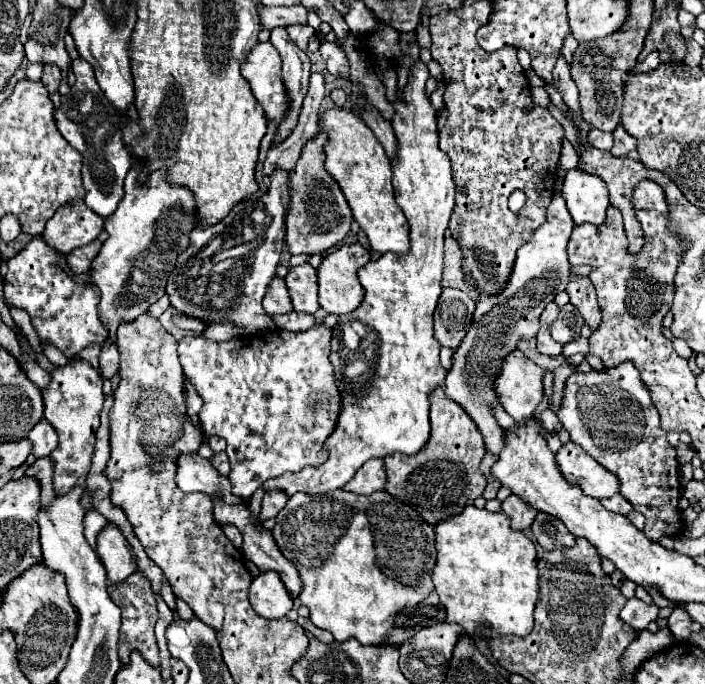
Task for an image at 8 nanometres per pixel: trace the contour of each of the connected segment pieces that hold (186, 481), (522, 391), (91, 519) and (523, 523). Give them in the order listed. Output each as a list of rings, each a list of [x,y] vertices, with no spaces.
[[[181,454],[177,458],[177,486],[183,492],[205,492],[211,498],[215,494],[223,494],[225,502],[247,502],[235,498],[229,490],[229,480],[221,476],[209,460],[201,458],[199,454]]]
[[[515,350],[515,354],[511,354],[507,362],[503,362],[495,390],[499,394],[501,406],[509,416],[515,418],[517,424],[525,424],[533,416],[537,404],[541,404],[543,376],[545,370],[523,356],[519,350]]]
[[[91,510],[91,512],[85,514],[85,518],[83,518],[85,538],[87,538],[87,542],[89,542],[89,546],[91,546],[93,550],[95,550],[95,542],[97,542],[99,532],[101,532],[107,524],[109,524],[109,520],[107,520],[105,516],[101,516],[99,512],[95,512],[95,510]]]
[[[511,494],[505,502],[503,502],[503,512],[509,516],[511,520],[511,528],[513,530],[525,530],[533,524],[537,510],[531,510],[531,506],[527,506],[519,496]]]

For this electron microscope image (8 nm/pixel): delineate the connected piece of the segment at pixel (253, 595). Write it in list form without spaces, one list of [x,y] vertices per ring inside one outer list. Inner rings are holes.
[[[261,572],[257,578],[253,578],[249,602],[259,616],[269,620],[283,618],[289,610],[293,610],[293,598],[275,572]]]

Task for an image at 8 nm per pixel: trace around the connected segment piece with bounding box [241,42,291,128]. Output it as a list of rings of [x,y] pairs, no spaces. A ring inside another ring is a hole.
[[[259,42],[249,52],[247,60],[241,66],[241,74],[249,80],[251,90],[253,90],[253,96],[261,104],[267,122],[273,122],[279,128],[279,124],[285,120],[287,112],[291,110],[291,102],[289,102],[289,92],[287,92],[285,82],[283,82],[283,76],[281,76],[281,58],[279,58],[279,52],[271,46],[271,42]]]

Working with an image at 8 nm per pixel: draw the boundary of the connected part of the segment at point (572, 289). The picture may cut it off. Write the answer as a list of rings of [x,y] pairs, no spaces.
[[[569,276],[567,284],[567,294],[571,296],[571,302],[577,306],[577,310],[583,314],[585,322],[595,328],[601,318],[599,318],[599,306],[597,306],[597,294],[587,276]]]

